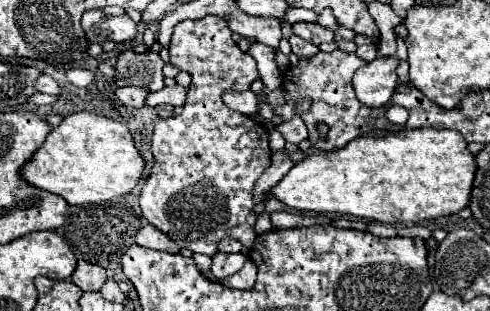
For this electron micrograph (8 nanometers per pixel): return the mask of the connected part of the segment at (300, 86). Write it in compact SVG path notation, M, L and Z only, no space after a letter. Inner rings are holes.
M334 50L330 54L326 52L318 52L312 58L300 58L300 62L296 66L290 66L284 76L282 76L282 88L284 88L284 106L276 106L274 114L280 116L282 120L290 120L294 116L294 104L296 98L300 96L310 96L314 98L312 108L302 116L306 128L308 128L308 140L314 148L324 150L324 152L332 152L338 148L344 148L350 140L368 134L370 130L400 130L402 126L396 126L392 122L388 122L386 118L386 108L366 108L364 104L360 104L360 100L354 94L352 87L353 72L358 70L358 66L364 66L366 62L362 58L356 56L356 52L342 52L342 50ZM318 122L326 122L330 126L328 138L322 140L316 132Z

